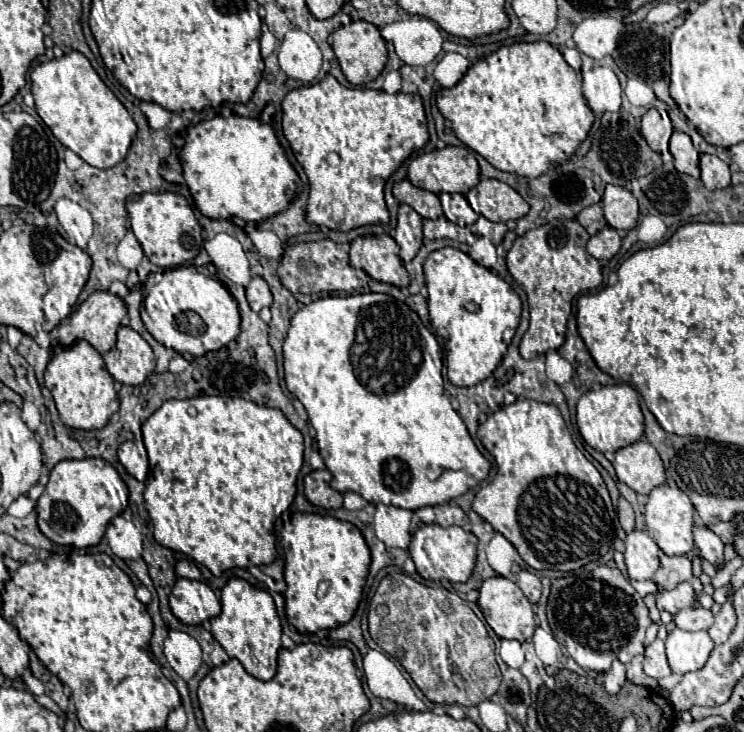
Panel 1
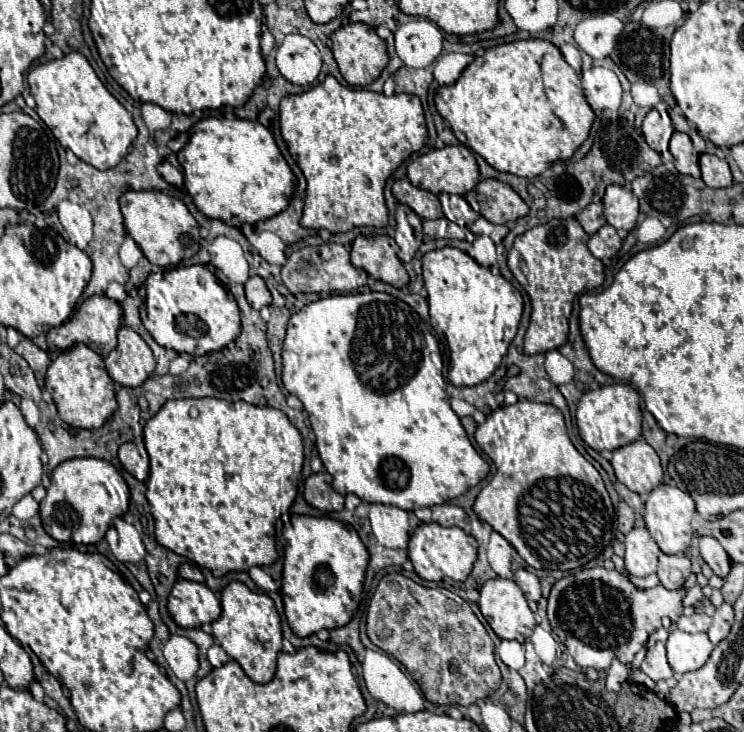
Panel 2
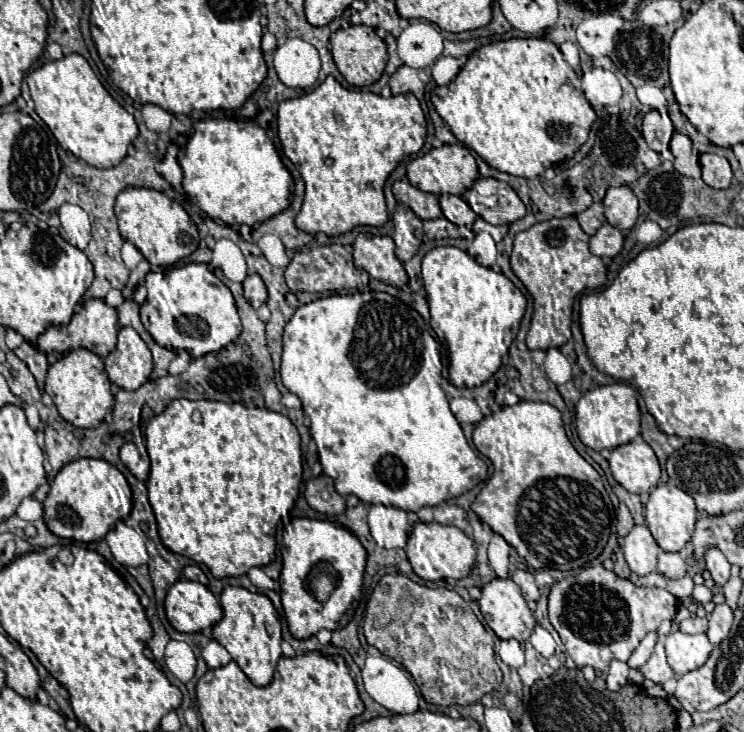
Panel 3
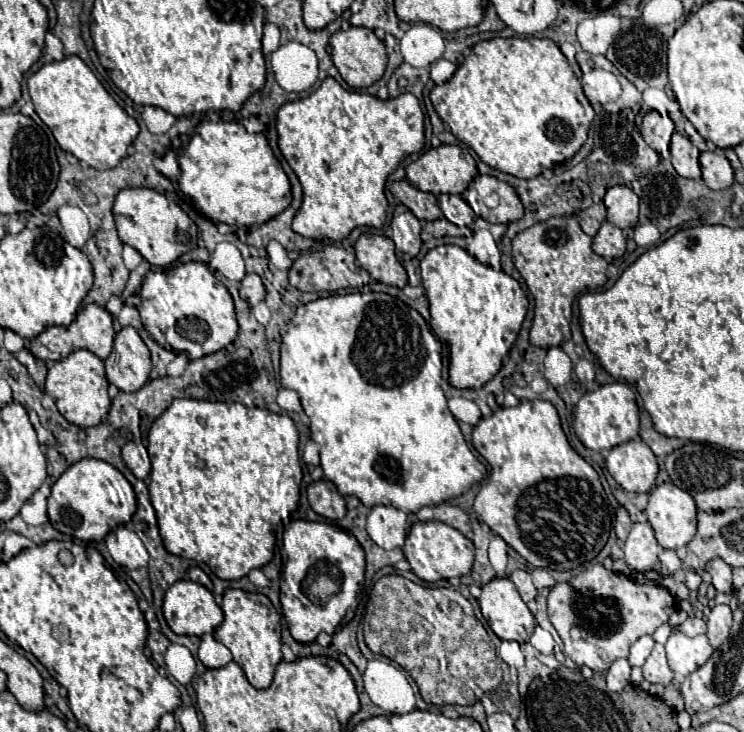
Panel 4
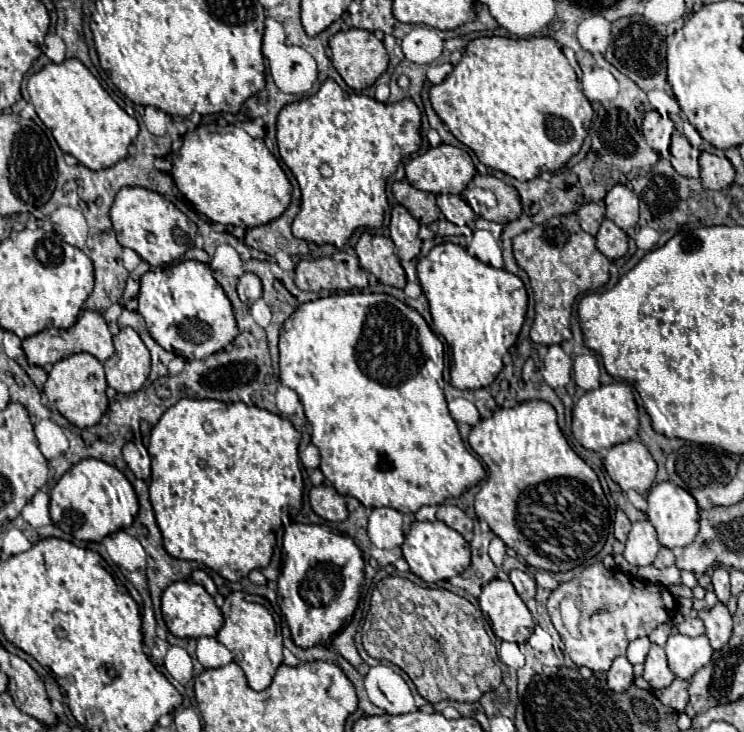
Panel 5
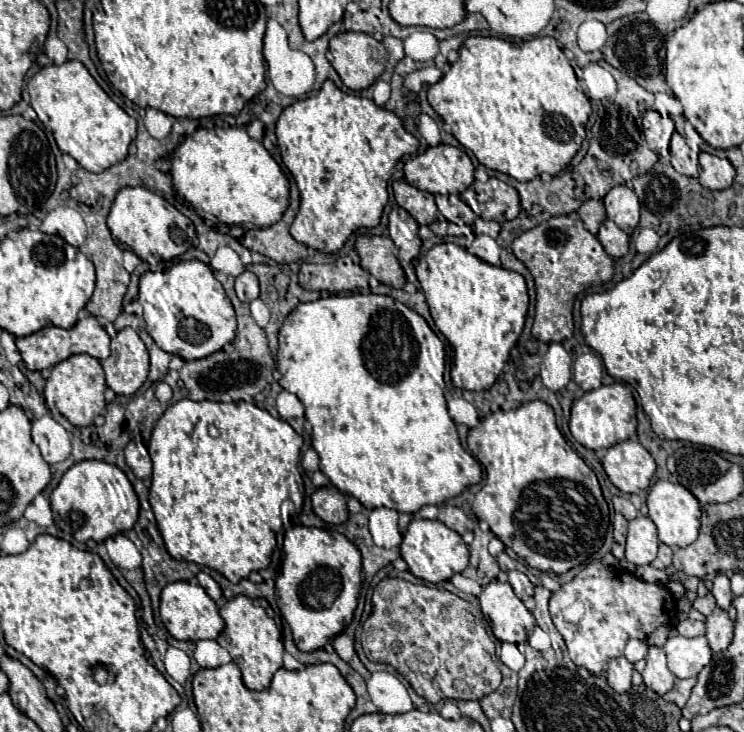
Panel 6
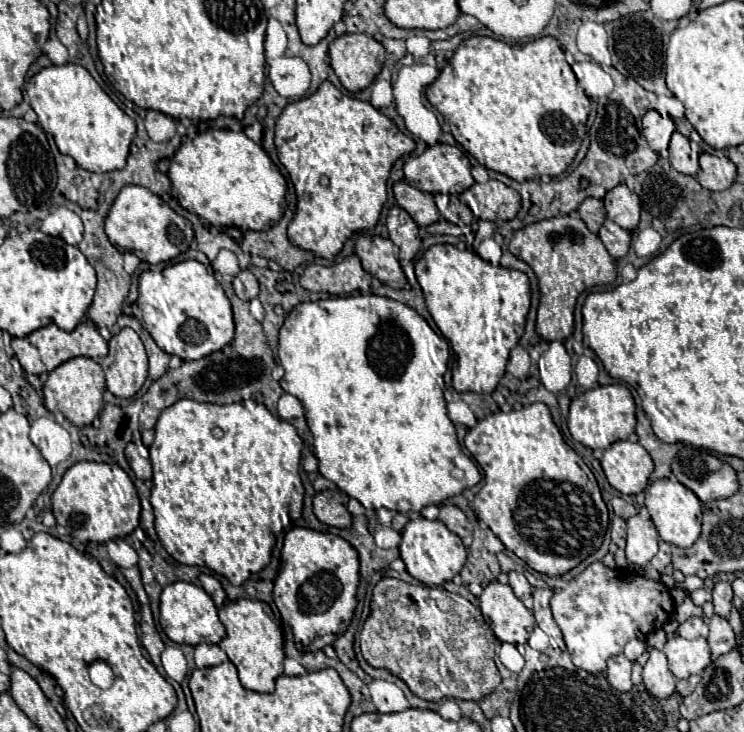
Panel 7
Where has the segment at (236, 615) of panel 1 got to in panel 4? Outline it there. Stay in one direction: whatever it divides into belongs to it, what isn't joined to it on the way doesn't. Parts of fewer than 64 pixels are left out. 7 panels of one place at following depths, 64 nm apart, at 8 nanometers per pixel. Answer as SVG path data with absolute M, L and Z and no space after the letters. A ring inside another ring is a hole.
M232 588L224 592L222 612L224 612L224 620L214 630L214 638L232 652L234 662L244 670L248 682L254 688L268 688L274 678L276 664L282 660L280 614L276 612L276 608L266 596L256 596L252 592L232 590Z

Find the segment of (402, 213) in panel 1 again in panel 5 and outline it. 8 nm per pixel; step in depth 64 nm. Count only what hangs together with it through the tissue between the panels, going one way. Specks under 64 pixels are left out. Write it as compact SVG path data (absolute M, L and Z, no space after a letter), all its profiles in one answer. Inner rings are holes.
M394 206L390 220L390 238L398 248L400 260L412 260L420 254L422 240L418 238L418 230L418 220L404 206Z

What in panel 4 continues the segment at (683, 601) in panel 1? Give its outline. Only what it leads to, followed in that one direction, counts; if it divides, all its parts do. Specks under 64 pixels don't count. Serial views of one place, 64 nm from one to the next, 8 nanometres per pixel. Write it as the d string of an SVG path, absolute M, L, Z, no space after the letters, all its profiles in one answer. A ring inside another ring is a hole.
M594 564L592 568L582 570L578 576L572 576L568 582L556 584L548 594L548 616L564 642L566 656L570 656L576 666L588 666L594 672L606 672L616 658L626 658L630 646L640 636L654 634L660 624L668 622L670 610L676 610L676 600L668 590L660 586L638 584L624 574L606 570L602 564Z

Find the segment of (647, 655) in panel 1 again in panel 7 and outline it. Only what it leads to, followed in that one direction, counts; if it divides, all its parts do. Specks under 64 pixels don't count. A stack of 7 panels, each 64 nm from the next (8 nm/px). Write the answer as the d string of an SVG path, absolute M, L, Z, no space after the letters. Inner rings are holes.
M650 648L650 658L642 670L642 678L644 678L644 686L648 688L648 692L652 692L652 696L656 698L668 698L674 694L674 686L676 686L676 676L668 670L668 662L666 662L666 654L662 650Z

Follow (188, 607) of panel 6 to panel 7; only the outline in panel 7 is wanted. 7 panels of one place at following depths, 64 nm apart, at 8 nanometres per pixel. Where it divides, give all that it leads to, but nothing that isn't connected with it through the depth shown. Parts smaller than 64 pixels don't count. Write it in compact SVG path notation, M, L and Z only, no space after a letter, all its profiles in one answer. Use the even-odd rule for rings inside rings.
M174 582L162 590L160 626L168 634L170 640L180 642L180 644L192 644L192 646L196 646L200 642L218 644L226 636L224 624L218 620L218 610L216 610L212 598L204 592L202 586L192 584L192 582Z

